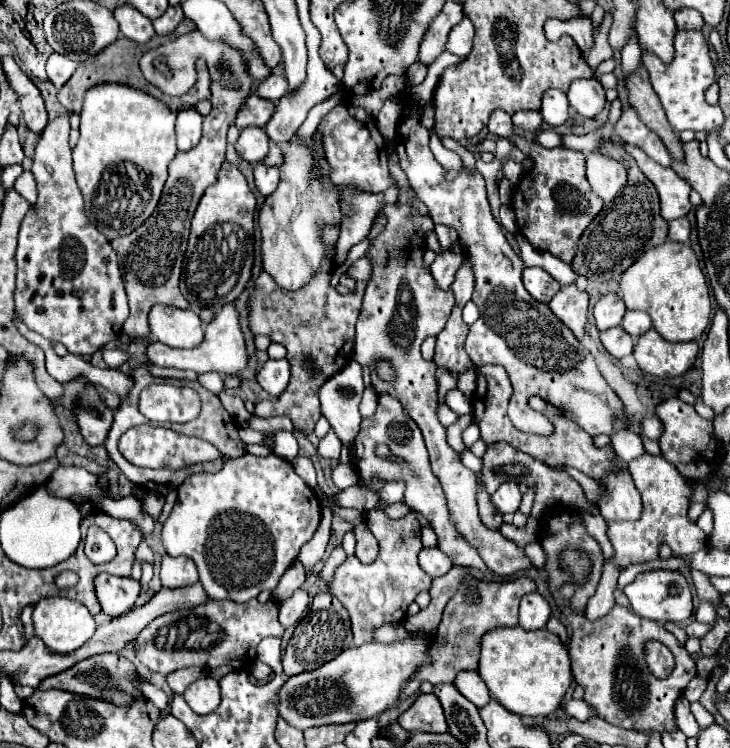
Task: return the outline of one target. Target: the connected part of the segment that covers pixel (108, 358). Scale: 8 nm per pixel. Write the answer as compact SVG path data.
M103 350L103 359L110 368L118 368L124 364L129 355L122 350Z

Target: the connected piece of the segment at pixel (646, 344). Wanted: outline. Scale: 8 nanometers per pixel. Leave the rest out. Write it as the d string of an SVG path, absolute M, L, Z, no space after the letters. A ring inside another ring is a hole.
M654 328L638 338L634 358L638 366L658 378L674 378L692 368L698 354L696 342L668 342Z

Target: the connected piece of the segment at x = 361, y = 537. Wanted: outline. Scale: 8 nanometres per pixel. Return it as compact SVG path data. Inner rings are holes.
M356 528L356 556L362 564L372 564L378 556L378 544L376 538L372 536L372 532L368 532L366 528Z

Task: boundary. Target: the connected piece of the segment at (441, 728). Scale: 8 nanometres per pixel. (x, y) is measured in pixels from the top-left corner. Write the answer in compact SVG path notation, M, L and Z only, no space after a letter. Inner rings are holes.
M420 694L416 702L398 718L398 724L410 732L446 732L446 718L434 694Z

